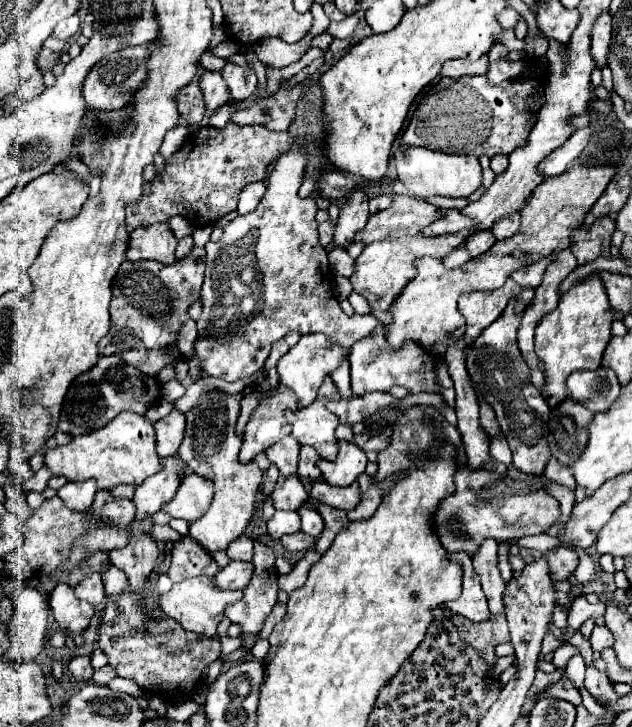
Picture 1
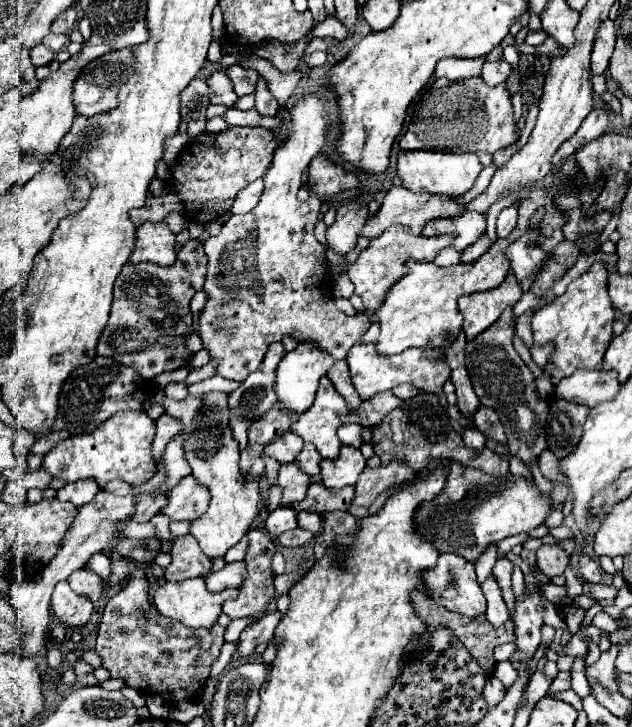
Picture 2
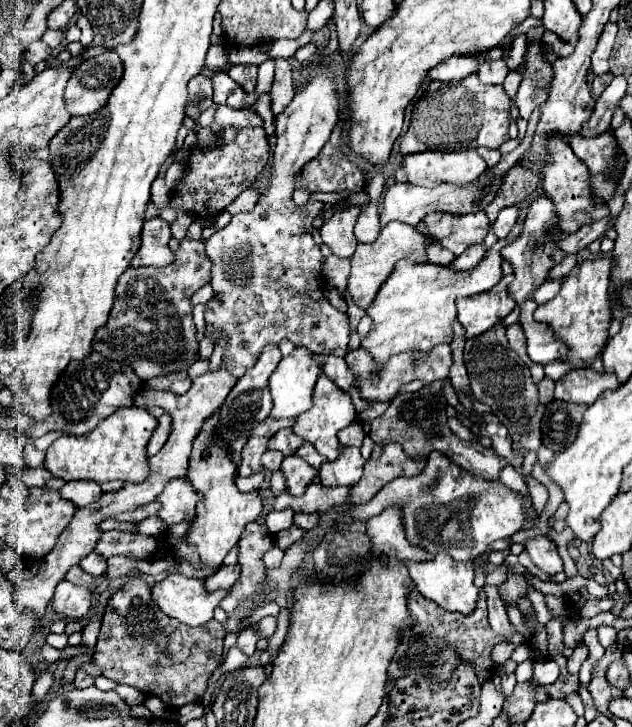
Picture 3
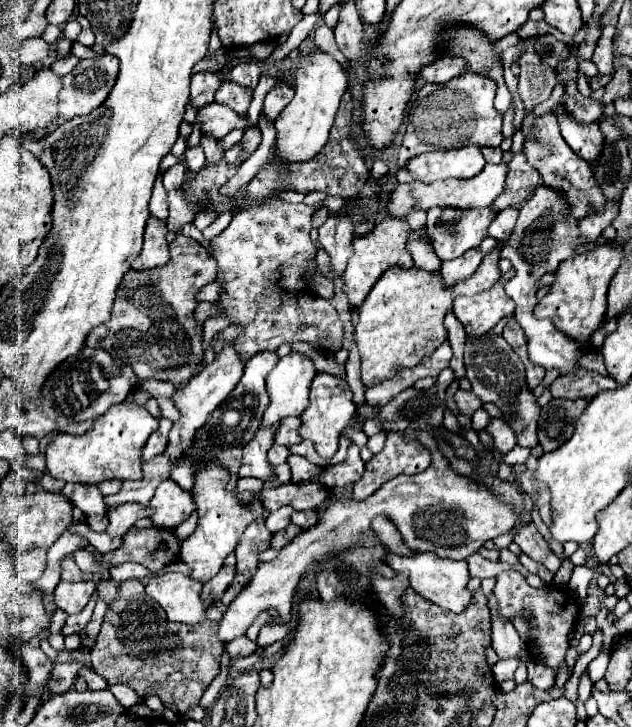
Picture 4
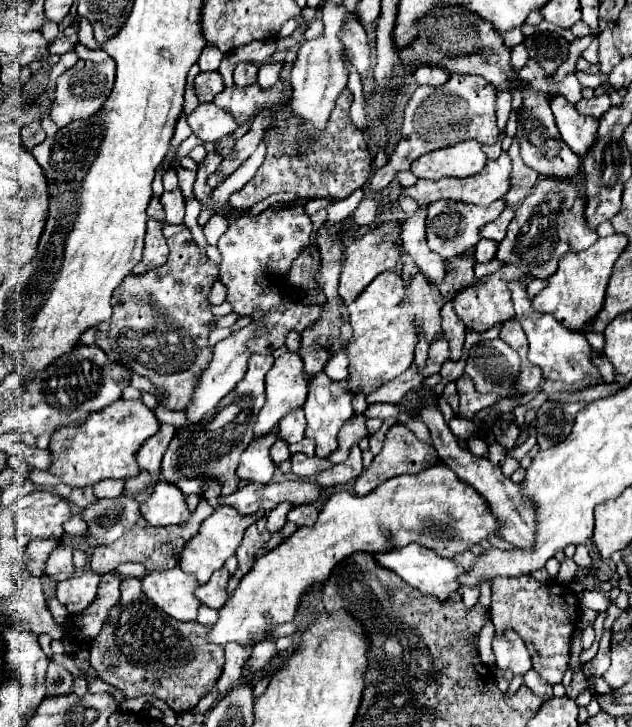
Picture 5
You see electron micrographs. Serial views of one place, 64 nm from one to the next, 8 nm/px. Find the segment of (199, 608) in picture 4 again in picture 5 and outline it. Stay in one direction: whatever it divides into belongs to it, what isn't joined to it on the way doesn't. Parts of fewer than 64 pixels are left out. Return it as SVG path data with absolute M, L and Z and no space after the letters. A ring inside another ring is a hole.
M178 566L162 572L148 572L142 580L144 594L154 600L168 616L180 622L196 620L200 600L194 596L198 580L188 576Z

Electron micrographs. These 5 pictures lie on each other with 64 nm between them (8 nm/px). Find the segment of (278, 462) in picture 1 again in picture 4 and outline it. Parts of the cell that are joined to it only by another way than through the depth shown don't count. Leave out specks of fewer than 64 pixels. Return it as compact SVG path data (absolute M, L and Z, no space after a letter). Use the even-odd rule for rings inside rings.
M288 418L280 422L280 428L274 434L274 444L278 446L286 446L290 448L292 444L298 444L302 438L298 436L298 428L300 428L300 418Z

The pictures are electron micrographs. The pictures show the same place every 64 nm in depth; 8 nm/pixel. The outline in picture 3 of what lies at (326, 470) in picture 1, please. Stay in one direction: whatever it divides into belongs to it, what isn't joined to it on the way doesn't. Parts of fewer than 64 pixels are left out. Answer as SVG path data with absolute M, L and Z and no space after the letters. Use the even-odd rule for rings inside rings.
M356 446L342 448L342 454L334 462L324 462L318 476L324 486L354 486L364 468L364 458Z

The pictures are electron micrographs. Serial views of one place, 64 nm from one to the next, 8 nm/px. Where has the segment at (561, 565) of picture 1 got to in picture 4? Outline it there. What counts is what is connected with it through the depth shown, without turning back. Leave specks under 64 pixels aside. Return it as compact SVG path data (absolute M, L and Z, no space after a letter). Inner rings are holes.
M534 522L528 526L516 526L518 534L514 538L514 542L520 546L523 553L527 554L532 560L540 562L546 570L550 570L552 574L560 568L560 558L548 548L548 542L542 538L542 534L536 530Z

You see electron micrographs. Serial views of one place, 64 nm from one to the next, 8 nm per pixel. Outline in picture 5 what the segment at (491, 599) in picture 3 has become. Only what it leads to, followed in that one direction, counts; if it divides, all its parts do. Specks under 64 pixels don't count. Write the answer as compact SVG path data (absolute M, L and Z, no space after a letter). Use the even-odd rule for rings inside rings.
M512 630L504 632L502 636L494 634L492 640L492 650L496 654L496 666L506 670L510 668L514 674L526 674L532 668L530 654L522 642L522 638Z

